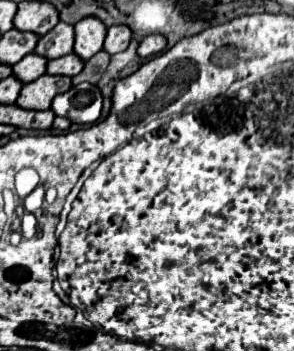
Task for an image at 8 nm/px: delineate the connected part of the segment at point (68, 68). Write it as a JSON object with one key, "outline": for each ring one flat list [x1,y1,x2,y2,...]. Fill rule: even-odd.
{"outline":[[70,53,70,55,66,55,66,57,60,57,60,59,50,61,46,73,50,73,50,75,68,75,68,77,74,77,74,75,78,75,82,69,84,69,84,61,82,61,78,55]]}

